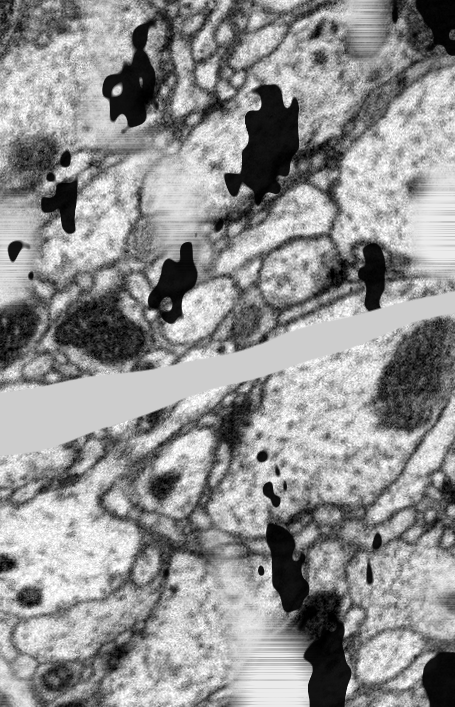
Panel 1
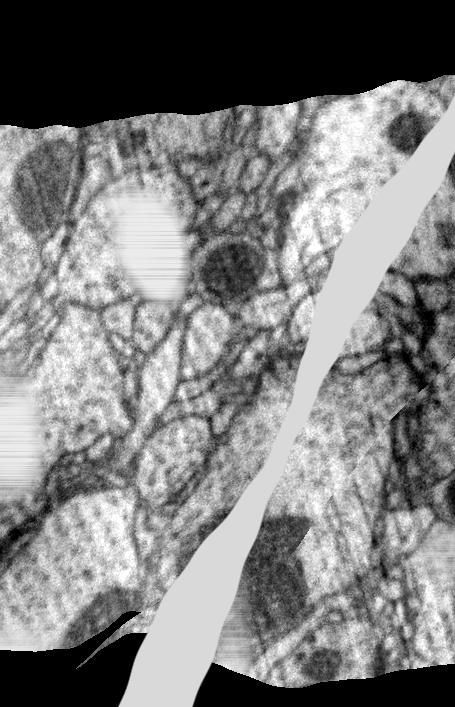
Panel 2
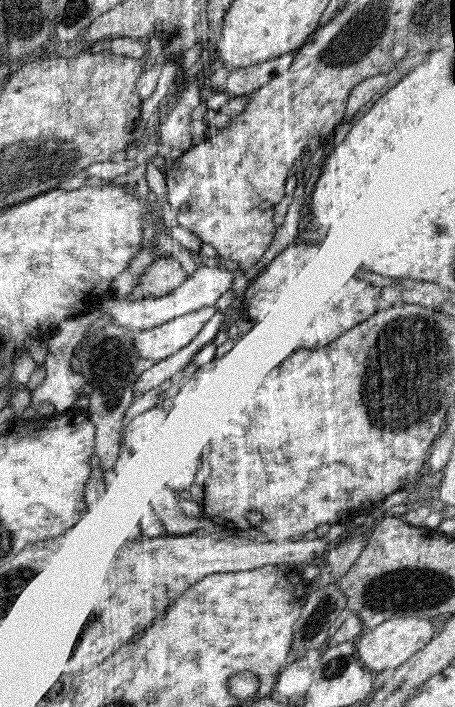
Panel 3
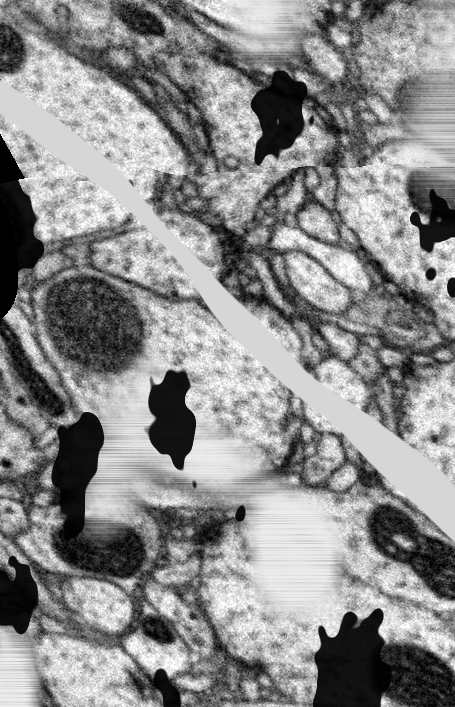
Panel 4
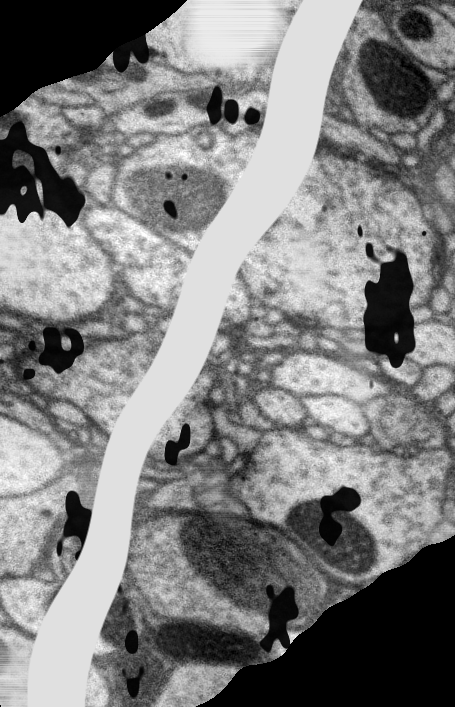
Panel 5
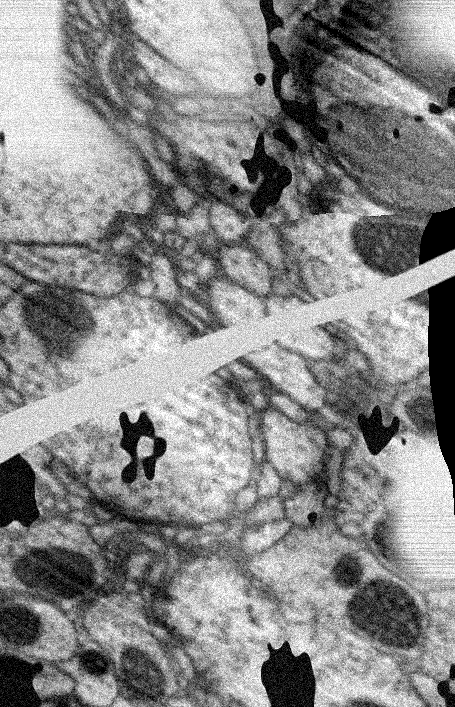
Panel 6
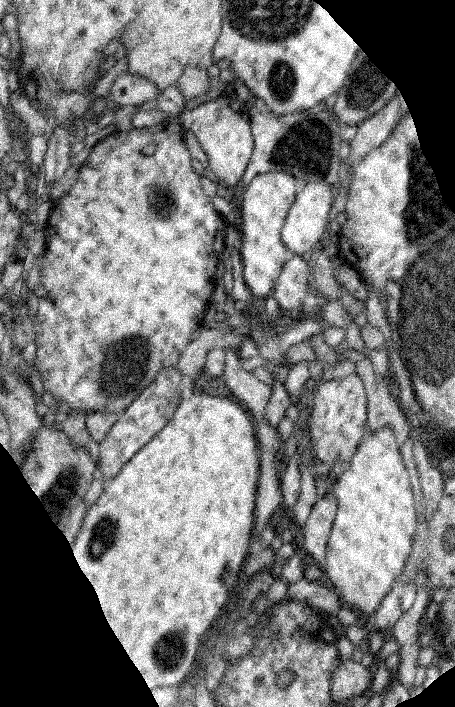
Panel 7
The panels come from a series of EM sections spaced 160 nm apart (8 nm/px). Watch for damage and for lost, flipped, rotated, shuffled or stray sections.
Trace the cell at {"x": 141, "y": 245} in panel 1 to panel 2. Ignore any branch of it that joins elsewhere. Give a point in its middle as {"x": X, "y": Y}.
{"x": 119, "y": 319}

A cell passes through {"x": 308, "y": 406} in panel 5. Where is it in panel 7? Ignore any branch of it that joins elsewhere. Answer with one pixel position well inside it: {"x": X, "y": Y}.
{"x": 300, "y": 230}

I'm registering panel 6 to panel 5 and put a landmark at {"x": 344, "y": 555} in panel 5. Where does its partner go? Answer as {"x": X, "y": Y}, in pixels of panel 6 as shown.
{"x": 406, "y": 241}

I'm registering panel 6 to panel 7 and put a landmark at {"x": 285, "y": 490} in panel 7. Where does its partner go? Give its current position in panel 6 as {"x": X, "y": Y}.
{"x": 156, "y": 119}

